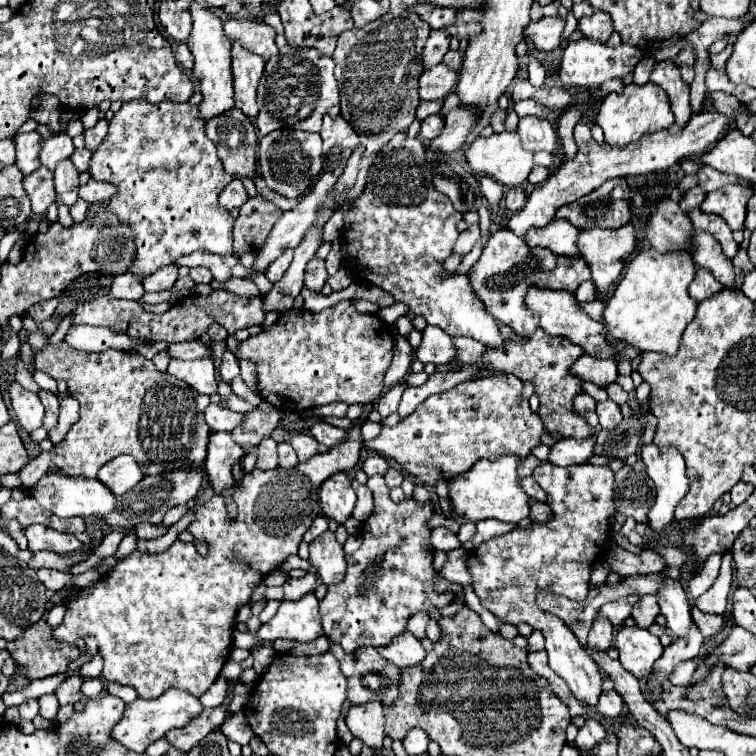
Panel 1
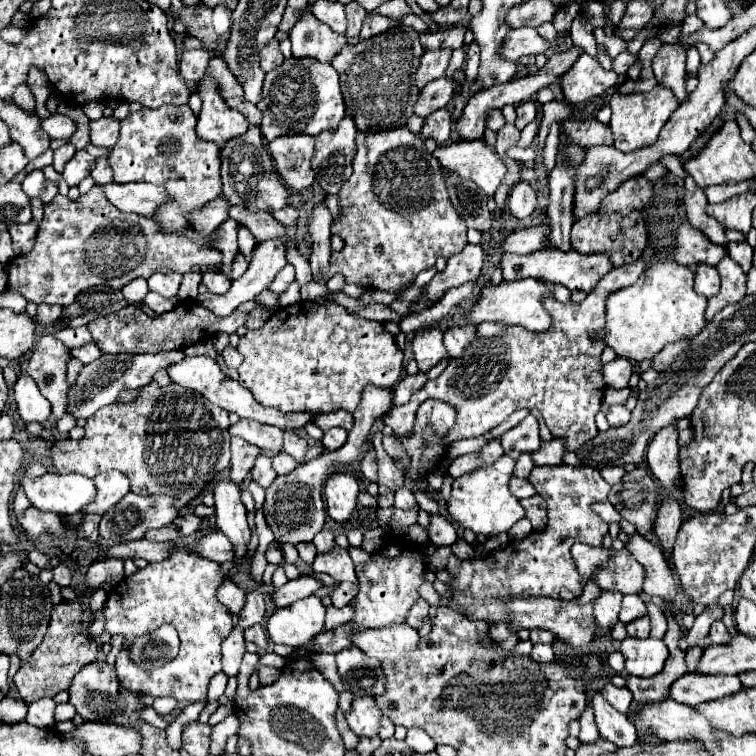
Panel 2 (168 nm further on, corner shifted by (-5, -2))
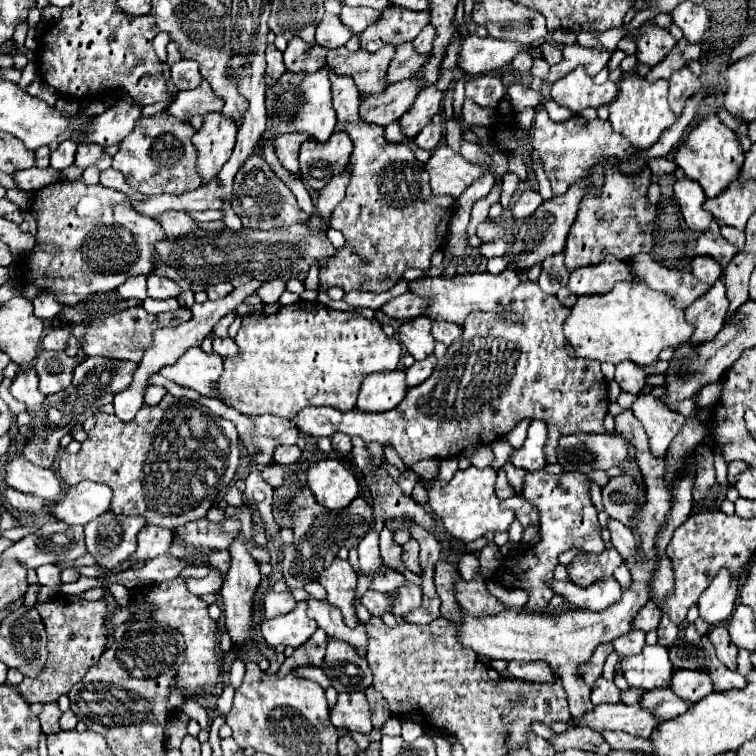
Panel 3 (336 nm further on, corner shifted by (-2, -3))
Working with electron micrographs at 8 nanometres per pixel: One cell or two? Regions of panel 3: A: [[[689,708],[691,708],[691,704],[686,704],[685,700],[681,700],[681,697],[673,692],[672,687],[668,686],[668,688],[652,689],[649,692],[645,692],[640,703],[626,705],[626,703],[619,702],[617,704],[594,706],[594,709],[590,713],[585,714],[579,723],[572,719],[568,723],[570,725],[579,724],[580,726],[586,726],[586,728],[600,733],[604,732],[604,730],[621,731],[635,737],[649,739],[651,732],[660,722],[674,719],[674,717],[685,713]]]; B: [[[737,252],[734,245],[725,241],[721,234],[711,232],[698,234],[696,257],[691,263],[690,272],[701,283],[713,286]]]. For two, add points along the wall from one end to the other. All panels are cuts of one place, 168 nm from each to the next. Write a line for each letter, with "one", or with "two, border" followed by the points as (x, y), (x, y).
A: two, border (639, 704), (647, 708), (660, 721)
B: two, border (696, 256), (710, 256), (723, 270)

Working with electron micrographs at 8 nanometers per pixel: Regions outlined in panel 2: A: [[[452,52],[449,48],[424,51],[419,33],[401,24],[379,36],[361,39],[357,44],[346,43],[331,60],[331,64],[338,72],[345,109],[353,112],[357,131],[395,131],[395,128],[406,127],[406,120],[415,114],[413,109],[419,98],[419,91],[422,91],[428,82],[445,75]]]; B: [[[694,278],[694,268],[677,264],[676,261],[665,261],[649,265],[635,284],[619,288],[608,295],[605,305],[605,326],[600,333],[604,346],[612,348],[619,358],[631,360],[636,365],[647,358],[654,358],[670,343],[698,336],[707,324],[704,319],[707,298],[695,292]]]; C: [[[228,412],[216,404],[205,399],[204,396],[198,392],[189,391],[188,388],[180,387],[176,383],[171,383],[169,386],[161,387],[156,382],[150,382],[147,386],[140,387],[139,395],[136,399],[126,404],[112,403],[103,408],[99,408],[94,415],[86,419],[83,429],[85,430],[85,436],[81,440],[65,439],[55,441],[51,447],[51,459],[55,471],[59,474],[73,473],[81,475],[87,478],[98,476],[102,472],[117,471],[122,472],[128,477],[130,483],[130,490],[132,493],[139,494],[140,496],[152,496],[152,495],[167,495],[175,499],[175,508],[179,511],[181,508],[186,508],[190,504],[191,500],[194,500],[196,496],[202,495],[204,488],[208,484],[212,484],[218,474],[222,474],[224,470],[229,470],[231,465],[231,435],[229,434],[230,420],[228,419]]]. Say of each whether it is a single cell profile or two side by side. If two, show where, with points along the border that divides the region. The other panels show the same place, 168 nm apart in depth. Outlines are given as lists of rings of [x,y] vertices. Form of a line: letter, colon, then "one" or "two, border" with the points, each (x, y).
A: two, border (425, 51), (419, 57), (419, 63), (415, 69), (414, 82), (419, 90)
B: one
C: one

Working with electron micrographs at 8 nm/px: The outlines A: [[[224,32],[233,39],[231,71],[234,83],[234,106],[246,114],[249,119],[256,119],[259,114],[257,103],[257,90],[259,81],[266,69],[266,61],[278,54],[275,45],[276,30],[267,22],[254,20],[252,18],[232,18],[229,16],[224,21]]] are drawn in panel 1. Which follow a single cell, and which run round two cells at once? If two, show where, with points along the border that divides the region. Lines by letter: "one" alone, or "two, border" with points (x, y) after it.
A: two, border (234, 41), (237, 40), (250, 52), (258, 54), (265, 61)

